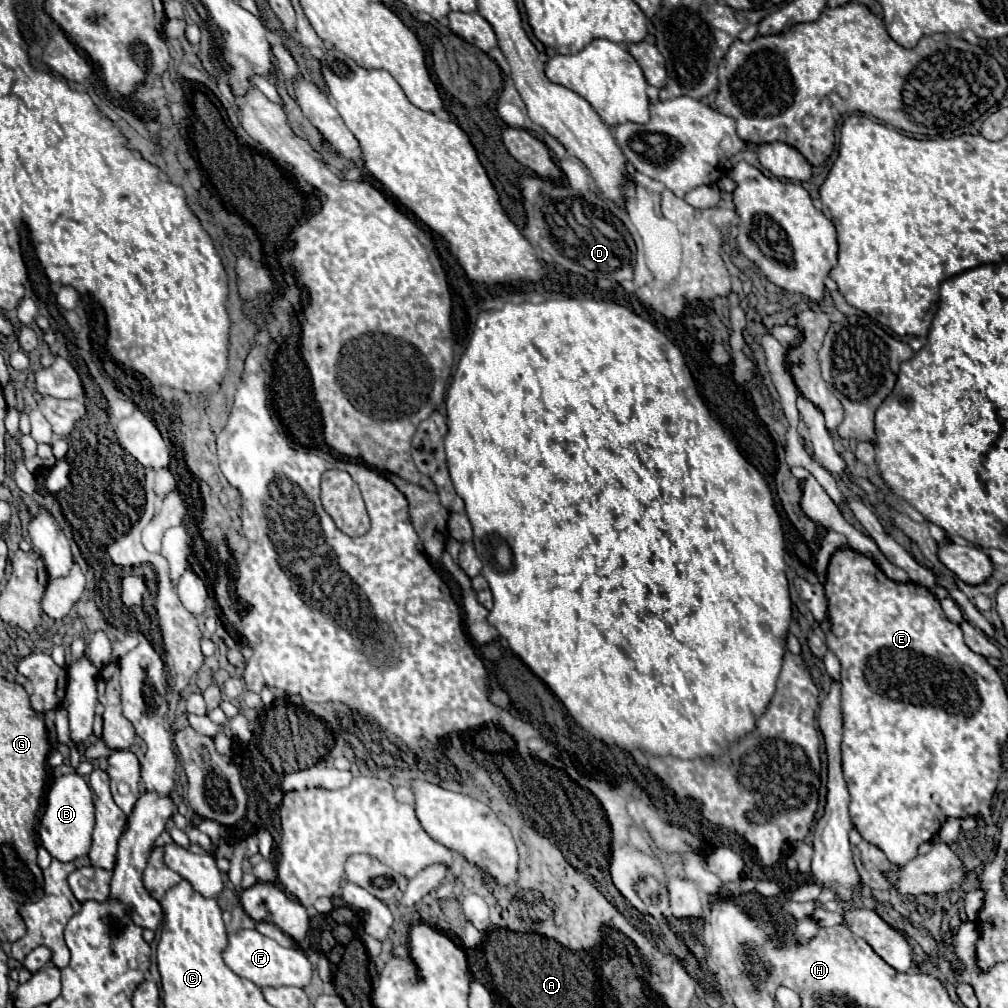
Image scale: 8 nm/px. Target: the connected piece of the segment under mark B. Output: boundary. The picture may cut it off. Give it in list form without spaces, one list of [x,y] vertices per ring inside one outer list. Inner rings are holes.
[[[64,774],[54,778],[46,794],[46,810],[38,830],[42,846],[50,852],[52,858],[60,862],[72,862],[90,852],[92,828],[94,828],[94,802],[92,790],[84,782],[84,778],[78,774]]]

